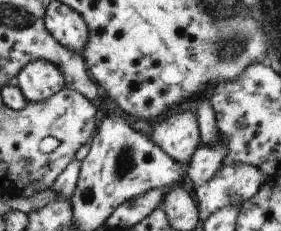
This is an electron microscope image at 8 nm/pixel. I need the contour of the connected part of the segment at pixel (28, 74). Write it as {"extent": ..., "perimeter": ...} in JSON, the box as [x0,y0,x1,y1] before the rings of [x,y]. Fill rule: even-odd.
{"extent":[16,60,67,102],"perimeter":[[[36,60],[26,64],[16,76],[16,82],[26,102],[48,100],[67,87],[60,68],[46,60]]]}

